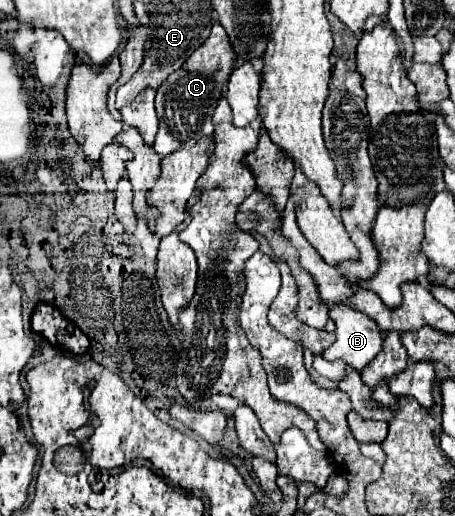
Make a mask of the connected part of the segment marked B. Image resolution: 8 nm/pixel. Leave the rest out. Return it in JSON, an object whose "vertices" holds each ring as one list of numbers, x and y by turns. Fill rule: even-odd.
{"vertices":[[333,306,329,310,329,318,335,322,335,342,325,350,325,360,337,360,343,358,347,364,351,364,359,374,369,366,369,362,381,352,383,336,377,328,377,324,361,314,359,310,353,310,349,306]]}

